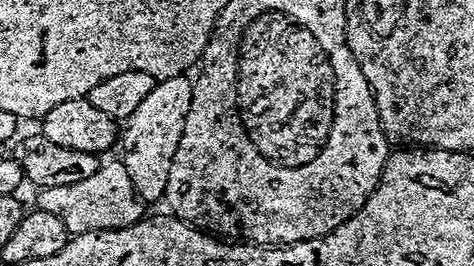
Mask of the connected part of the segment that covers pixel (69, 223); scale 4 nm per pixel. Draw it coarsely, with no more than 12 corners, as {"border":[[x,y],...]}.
{"border":[[123,159],[35,193],[69,234],[145,219]]}

